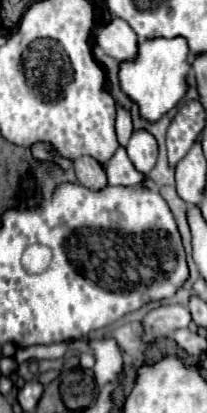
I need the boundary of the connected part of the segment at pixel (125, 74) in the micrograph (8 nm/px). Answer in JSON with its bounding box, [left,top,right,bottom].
[119,37,189,119]

